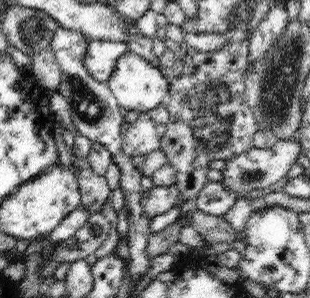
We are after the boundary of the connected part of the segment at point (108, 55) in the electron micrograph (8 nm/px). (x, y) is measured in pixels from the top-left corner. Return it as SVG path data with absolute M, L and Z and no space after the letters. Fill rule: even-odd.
M91 41L82 57L82 65L93 79L105 83L111 75L115 60L127 51L131 51L129 46L118 41Z

